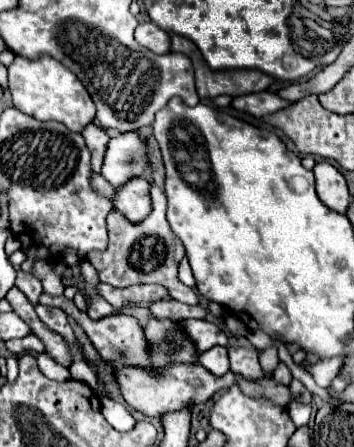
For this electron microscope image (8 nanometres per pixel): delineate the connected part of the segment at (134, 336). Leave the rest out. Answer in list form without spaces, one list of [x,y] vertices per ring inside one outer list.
[[[41,294],[39,296],[39,302],[41,304],[47,304],[47,306],[57,306],[61,308],[67,316],[71,316],[73,320],[77,320],[79,326],[83,326],[83,330],[87,332],[89,340],[93,342],[93,346],[97,348],[97,352],[101,354],[101,358],[105,362],[109,362],[115,370],[121,368],[121,366],[147,366],[149,364],[149,354],[147,354],[147,342],[145,342],[145,334],[143,334],[143,328],[139,326],[139,322],[133,318],[133,316],[125,316],[125,314],[113,314],[113,316],[107,316],[107,318],[101,318],[101,320],[91,320],[87,314],[79,312],[77,306],[67,300],[65,296],[49,296],[49,294]]]

